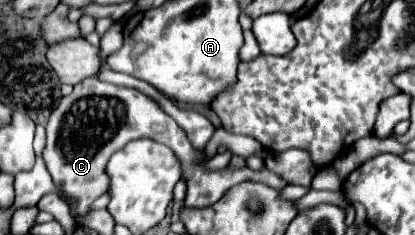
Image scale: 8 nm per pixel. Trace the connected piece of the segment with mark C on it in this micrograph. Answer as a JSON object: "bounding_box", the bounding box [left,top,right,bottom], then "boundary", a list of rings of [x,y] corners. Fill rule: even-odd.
{"bounding_box":[43,76,287,218],"boundary":[[[91,76],[75,84],[73,92],[69,96],[63,96],[59,106],[51,112],[47,126],[47,144],[43,150],[43,158],[55,186],[63,192],[65,198],[73,200],[73,204],[69,206],[73,218],[87,216],[91,204],[99,196],[109,192],[107,186],[111,184],[111,180],[105,172],[105,166],[111,154],[121,150],[127,142],[139,138],[161,142],[175,152],[181,164],[181,178],[187,182],[185,206],[203,208],[215,204],[227,188],[243,180],[259,180],[275,188],[287,186],[287,182],[281,176],[277,176],[267,168],[251,170],[247,166],[245,168],[227,166],[225,170],[209,170],[205,152],[193,148],[185,130],[169,114],[165,114],[151,96],[139,92],[137,88],[119,88]]]}

